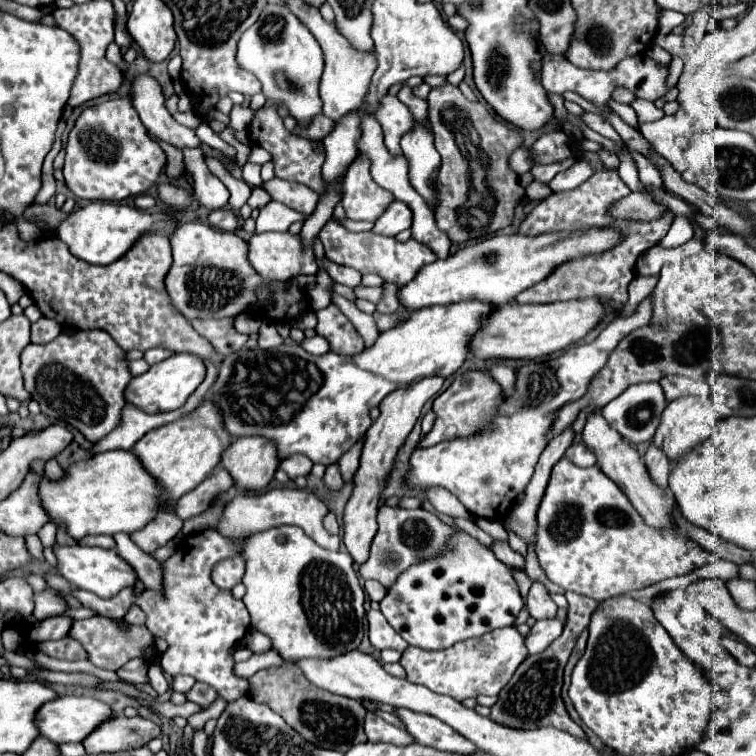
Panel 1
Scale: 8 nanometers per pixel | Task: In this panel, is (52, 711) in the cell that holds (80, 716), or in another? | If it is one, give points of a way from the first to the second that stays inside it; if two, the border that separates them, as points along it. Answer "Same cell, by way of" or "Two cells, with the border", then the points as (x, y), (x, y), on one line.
Same cell, by way of (65, 711)

